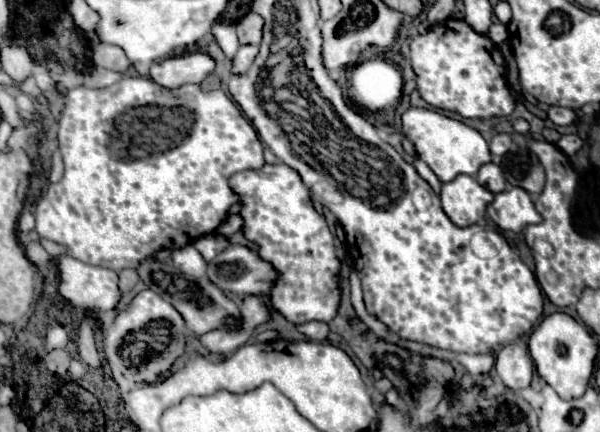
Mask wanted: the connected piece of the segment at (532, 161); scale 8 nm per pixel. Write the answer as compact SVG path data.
M519 148L519 150L505 154L501 168L511 186L519 186L531 194L543 192L545 170L543 170L539 158L531 150Z

